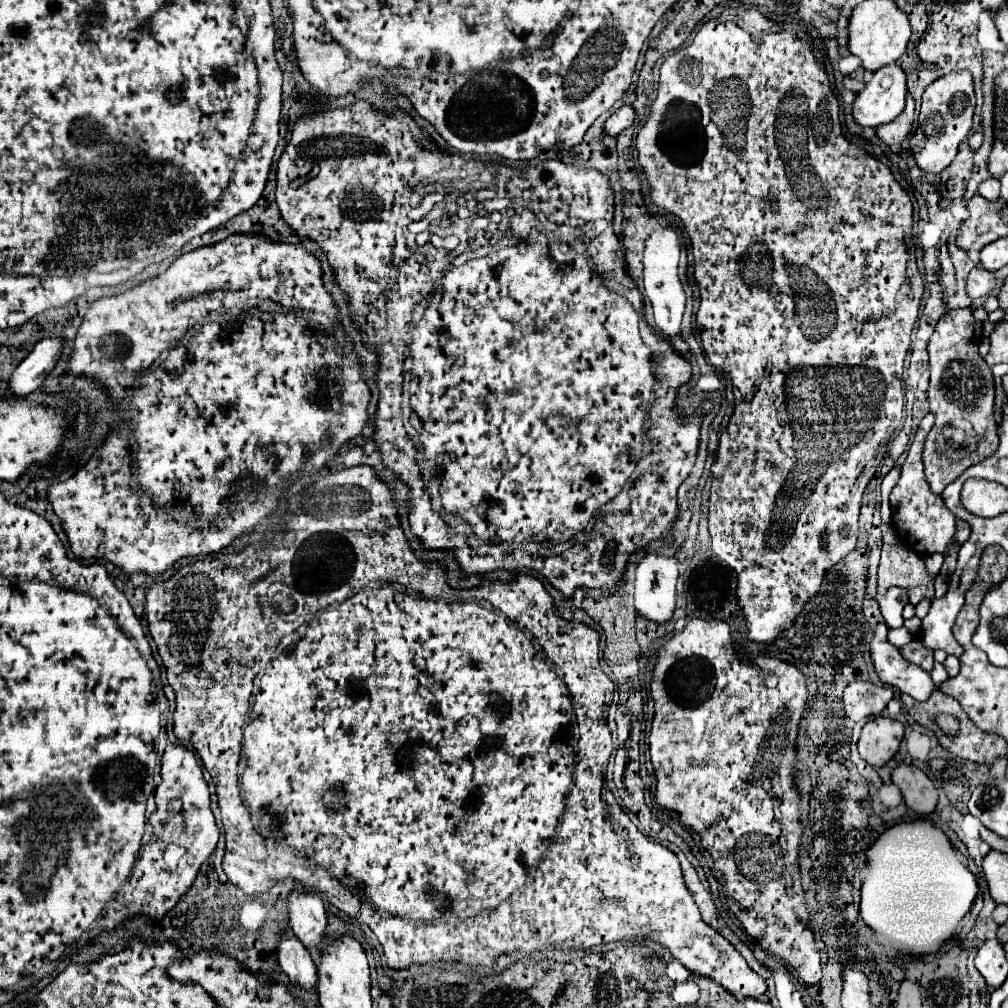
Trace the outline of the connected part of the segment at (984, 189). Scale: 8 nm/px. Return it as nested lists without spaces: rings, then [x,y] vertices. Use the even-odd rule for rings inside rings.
[[[987,178],[985,182],[979,184],[979,190],[977,190],[977,192],[979,192],[983,198],[987,198],[987,200],[993,202],[993,200],[999,198],[999,186],[1001,186],[1001,184],[999,184],[997,178]]]

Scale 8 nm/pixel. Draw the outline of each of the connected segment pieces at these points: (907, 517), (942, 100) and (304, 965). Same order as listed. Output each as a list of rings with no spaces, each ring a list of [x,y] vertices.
[[[927,414],[915,434],[915,440],[909,448],[909,454],[901,466],[901,478],[897,482],[897,486],[891,492],[891,512],[893,512],[893,524],[903,524],[899,526],[899,534],[903,538],[907,538],[907,542],[917,542],[917,548],[923,548],[927,554],[933,552],[943,552],[947,548],[945,542],[951,542],[953,534],[955,534],[955,516],[949,514],[949,510],[945,510],[945,504],[941,498],[937,498],[931,490],[929,484],[925,482],[925,474],[923,474],[923,466],[921,466],[921,446],[929,434],[929,430],[933,428],[933,414]]]
[[[969,70],[945,74],[927,86],[927,90],[923,92],[917,130],[909,138],[909,150],[919,170],[939,174],[953,162],[959,144],[967,138],[971,130],[973,110],[975,110],[975,92]]]
[[[281,934],[277,946],[277,960],[281,970],[289,976],[289,980],[305,990],[317,986],[317,968],[311,960],[309,950],[299,942],[295,934]]]

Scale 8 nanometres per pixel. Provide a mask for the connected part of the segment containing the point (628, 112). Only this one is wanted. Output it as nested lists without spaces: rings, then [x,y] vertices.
[[[623,104],[615,114],[611,114],[611,118],[605,122],[605,132],[617,136],[621,130],[629,128],[635,120],[635,110],[631,104]]]

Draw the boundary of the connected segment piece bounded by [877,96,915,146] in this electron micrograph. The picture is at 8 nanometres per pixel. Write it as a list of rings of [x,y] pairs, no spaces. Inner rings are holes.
[[[907,96],[905,110],[893,122],[883,124],[883,126],[877,126],[877,136],[887,146],[901,144],[909,136],[909,132],[911,132],[911,126],[913,126],[913,110],[915,110],[915,102],[913,102],[911,96]]]

